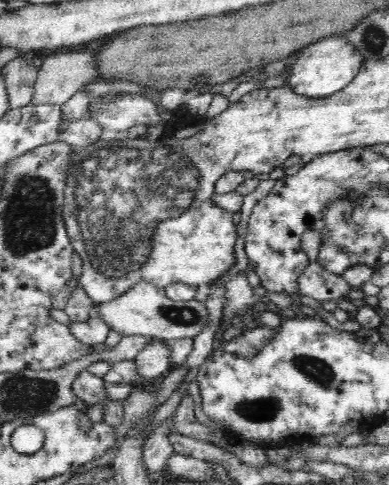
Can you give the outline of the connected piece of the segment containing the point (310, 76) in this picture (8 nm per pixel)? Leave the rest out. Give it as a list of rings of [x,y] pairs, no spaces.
[[[345,35],[329,36],[300,50],[297,61],[292,64],[289,88],[299,96],[327,97],[345,89],[359,73],[364,57]]]

